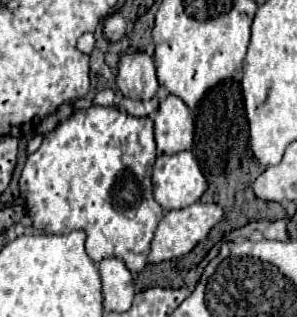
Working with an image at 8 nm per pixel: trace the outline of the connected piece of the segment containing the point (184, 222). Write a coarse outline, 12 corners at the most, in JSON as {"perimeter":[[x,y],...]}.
{"perimeter":[[216,204],[166,212],[148,262],[188,254],[222,218]]}

